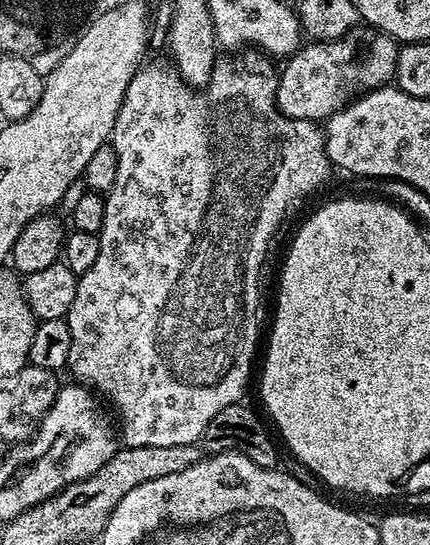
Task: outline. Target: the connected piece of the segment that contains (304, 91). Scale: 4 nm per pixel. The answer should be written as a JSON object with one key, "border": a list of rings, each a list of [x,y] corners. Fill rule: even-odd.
{"border":[[[353,30],[337,40],[308,42],[278,72],[276,107],[289,120],[327,121],[357,94],[385,87],[396,75],[397,41],[384,32]]]}

